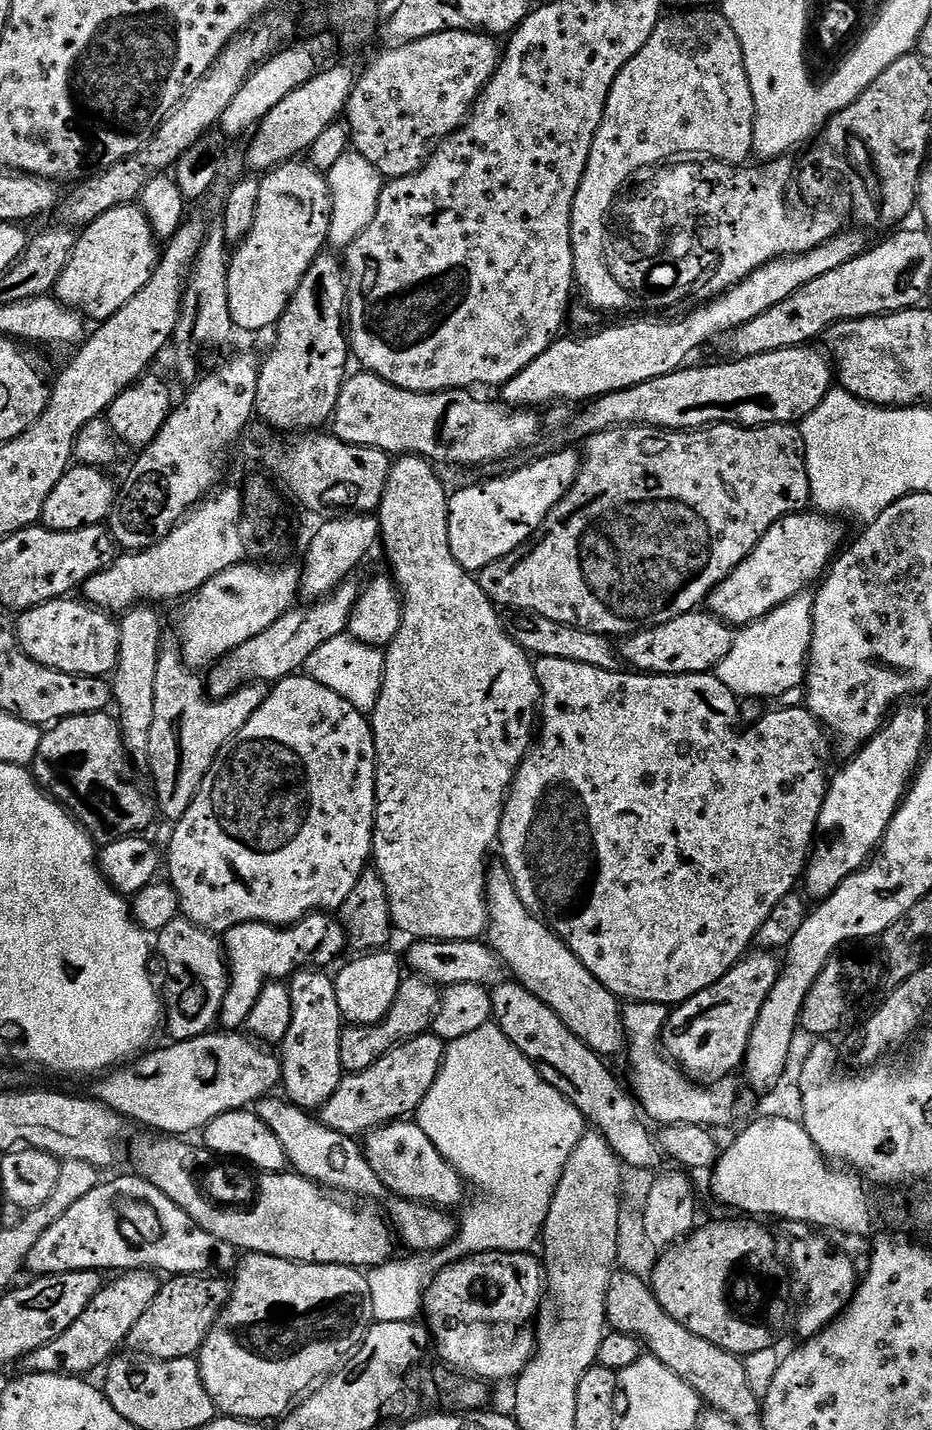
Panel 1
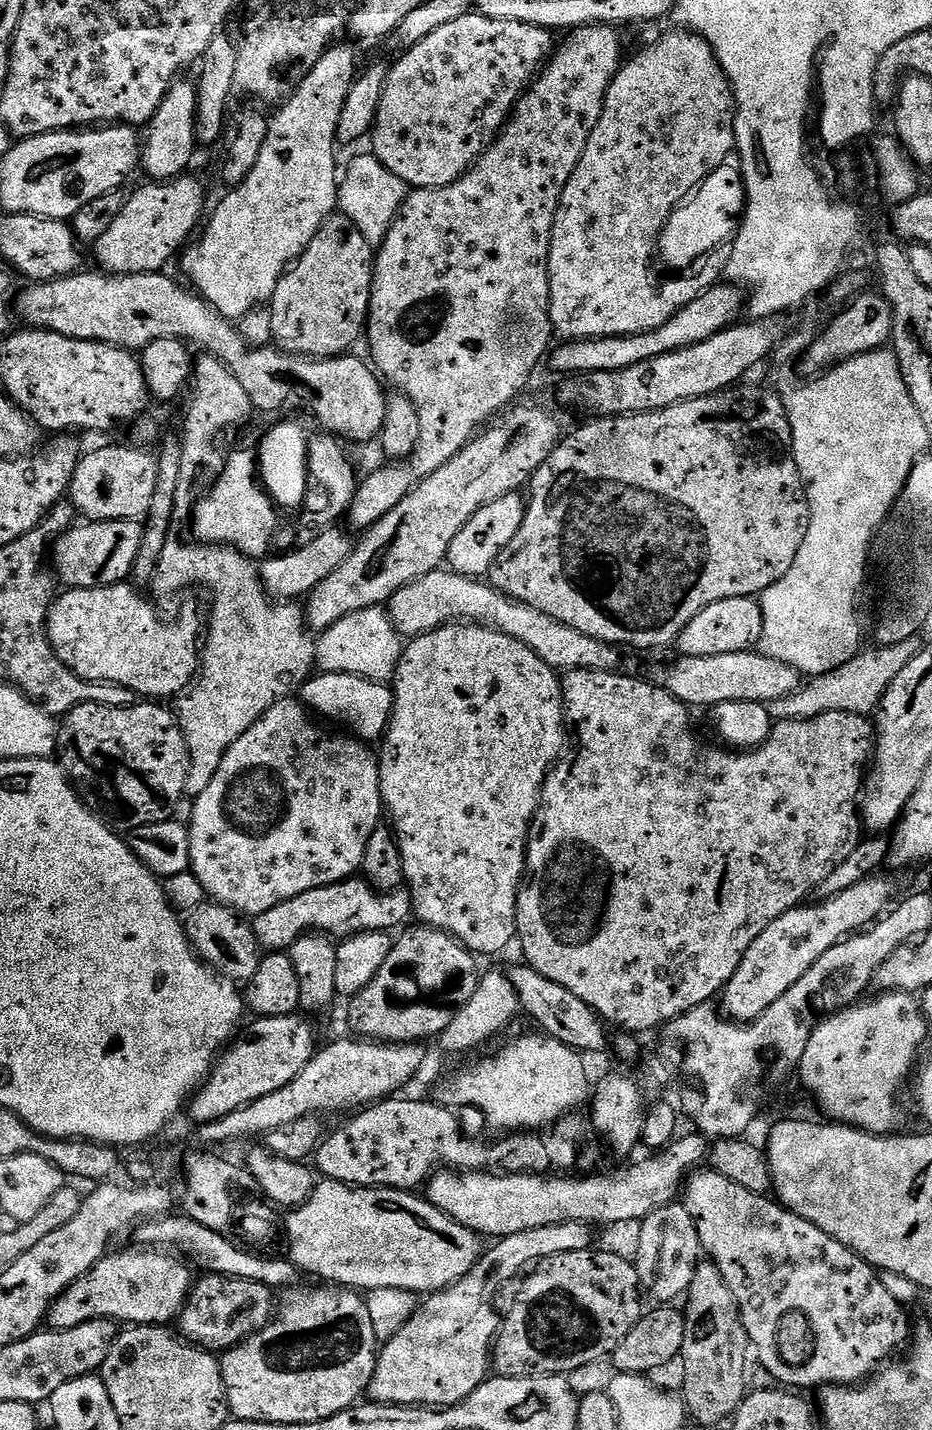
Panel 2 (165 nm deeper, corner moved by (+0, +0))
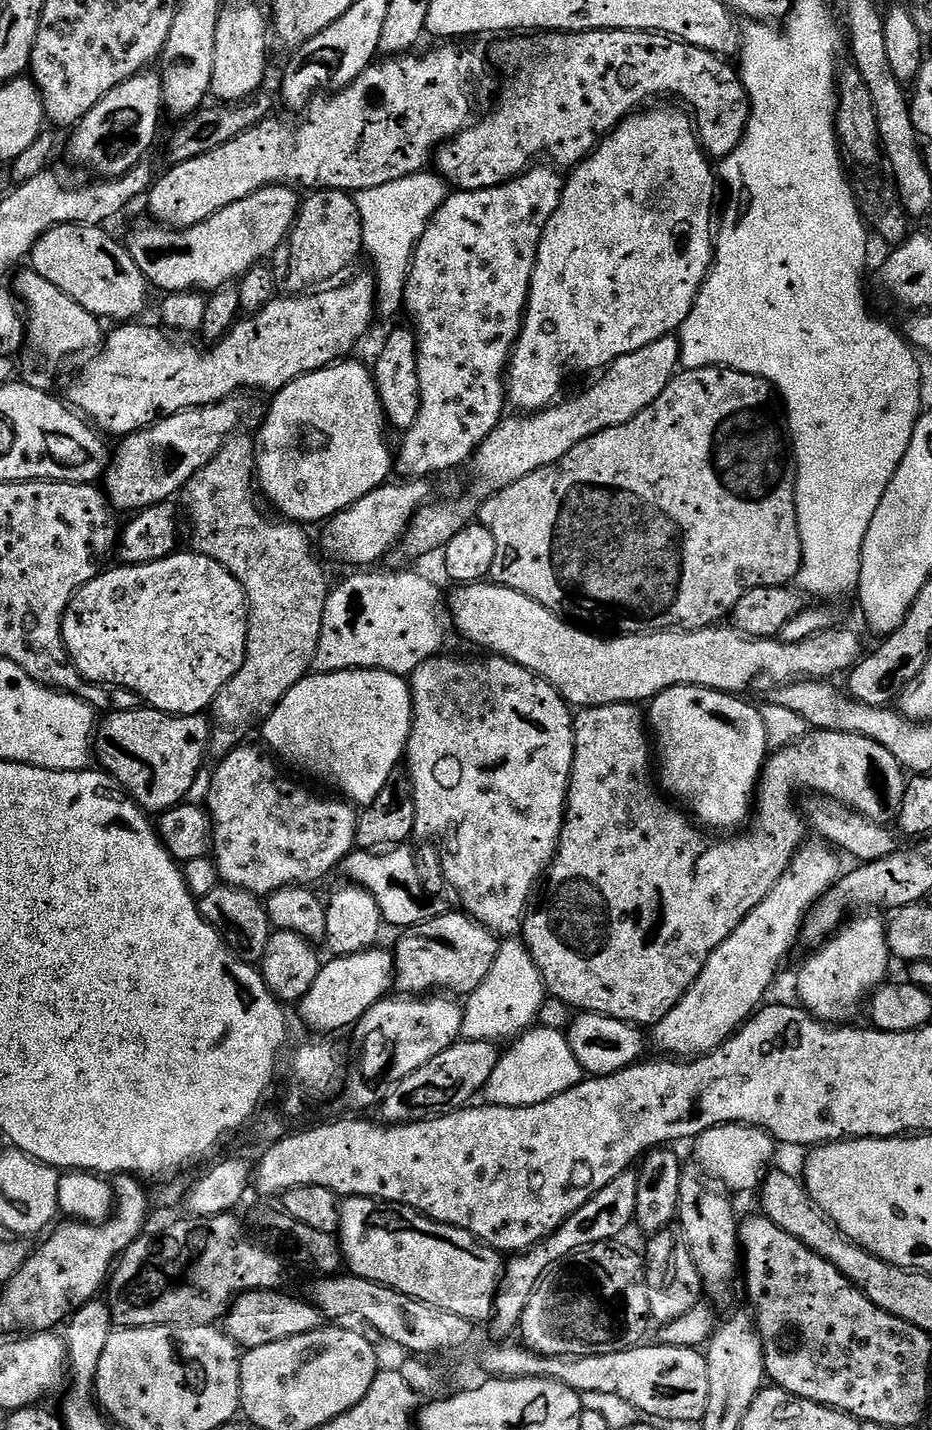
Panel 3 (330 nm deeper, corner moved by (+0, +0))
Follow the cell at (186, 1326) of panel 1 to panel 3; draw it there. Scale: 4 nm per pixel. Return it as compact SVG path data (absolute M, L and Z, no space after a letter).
M287 1291L249 1292L241 1295L233 1303L229 1313L222 1321L223 1331L241 1349L270 1346L270 1342L282 1342L298 1334L310 1334L322 1327L322 1313L315 1304L307 1299L287 1296Z

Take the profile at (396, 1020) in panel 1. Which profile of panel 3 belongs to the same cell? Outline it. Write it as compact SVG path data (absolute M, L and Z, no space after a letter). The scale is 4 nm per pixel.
M463 910L441 911L432 920L415 924L401 936L404 937L394 947L394 988L397 993L412 998L443 992L467 994L478 990L486 974L490 974L490 966L494 966L494 958L501 946L496 933Z

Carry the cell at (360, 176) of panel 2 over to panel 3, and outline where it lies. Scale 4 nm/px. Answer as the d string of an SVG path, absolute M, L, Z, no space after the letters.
M432 170L355 193L358 214L362 218L364 252L372 255L371 271L376 278L376 314L379 323L391 325L391 320L399 312L405 311L404 295L408 276L412 272L412 255L416 253L416 244L424 236L436 211L448 201L449 195L449 185Z

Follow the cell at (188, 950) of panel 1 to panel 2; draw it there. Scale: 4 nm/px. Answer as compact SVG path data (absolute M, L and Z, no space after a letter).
M215 902L199 904L193 912L187 913L186 931L188 943L192 945L197 956L209 965L217 966L224 960L223 975L229 981L250 982L254 974L258 974L258 966L262 959L262 949L255 934L252 933L252 925L240 913L232 908L227 908Z

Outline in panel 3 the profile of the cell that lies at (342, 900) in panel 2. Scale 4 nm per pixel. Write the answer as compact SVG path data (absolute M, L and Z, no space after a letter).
M397 846L383 854L377 854L372 850L353 850L346 857L342 865L342 872L349 876L351 883L358 888L365 888L378 902L380 915L385 925L393 924L399 930L413 928L415 924L421 924L427 920L432 920L438 914L438 908L428 901L428 896L424 893L424 884L420 881L420 872L416 869L416 860L412 857L411 847Z

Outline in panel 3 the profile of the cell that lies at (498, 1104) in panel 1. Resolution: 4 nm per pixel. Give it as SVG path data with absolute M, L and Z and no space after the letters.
M533 1026L503 1049L498 1066L494 1074L490 1074L482 1096L489 1104L525 1108L541 1104L570 1090L585 1076L578 1058L574 1058L570 1050L570 1042L565 1033Z

